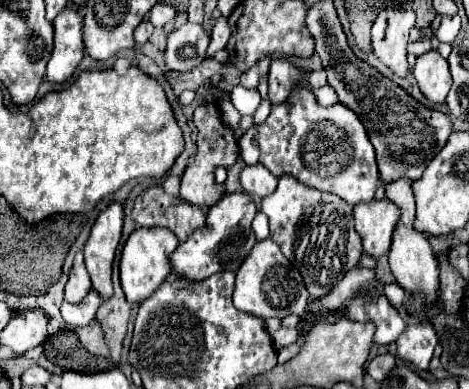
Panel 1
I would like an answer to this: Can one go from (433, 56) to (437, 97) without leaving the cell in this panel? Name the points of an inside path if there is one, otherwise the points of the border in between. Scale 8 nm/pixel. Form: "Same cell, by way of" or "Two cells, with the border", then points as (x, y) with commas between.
Same cell, by way of (439, 95)

